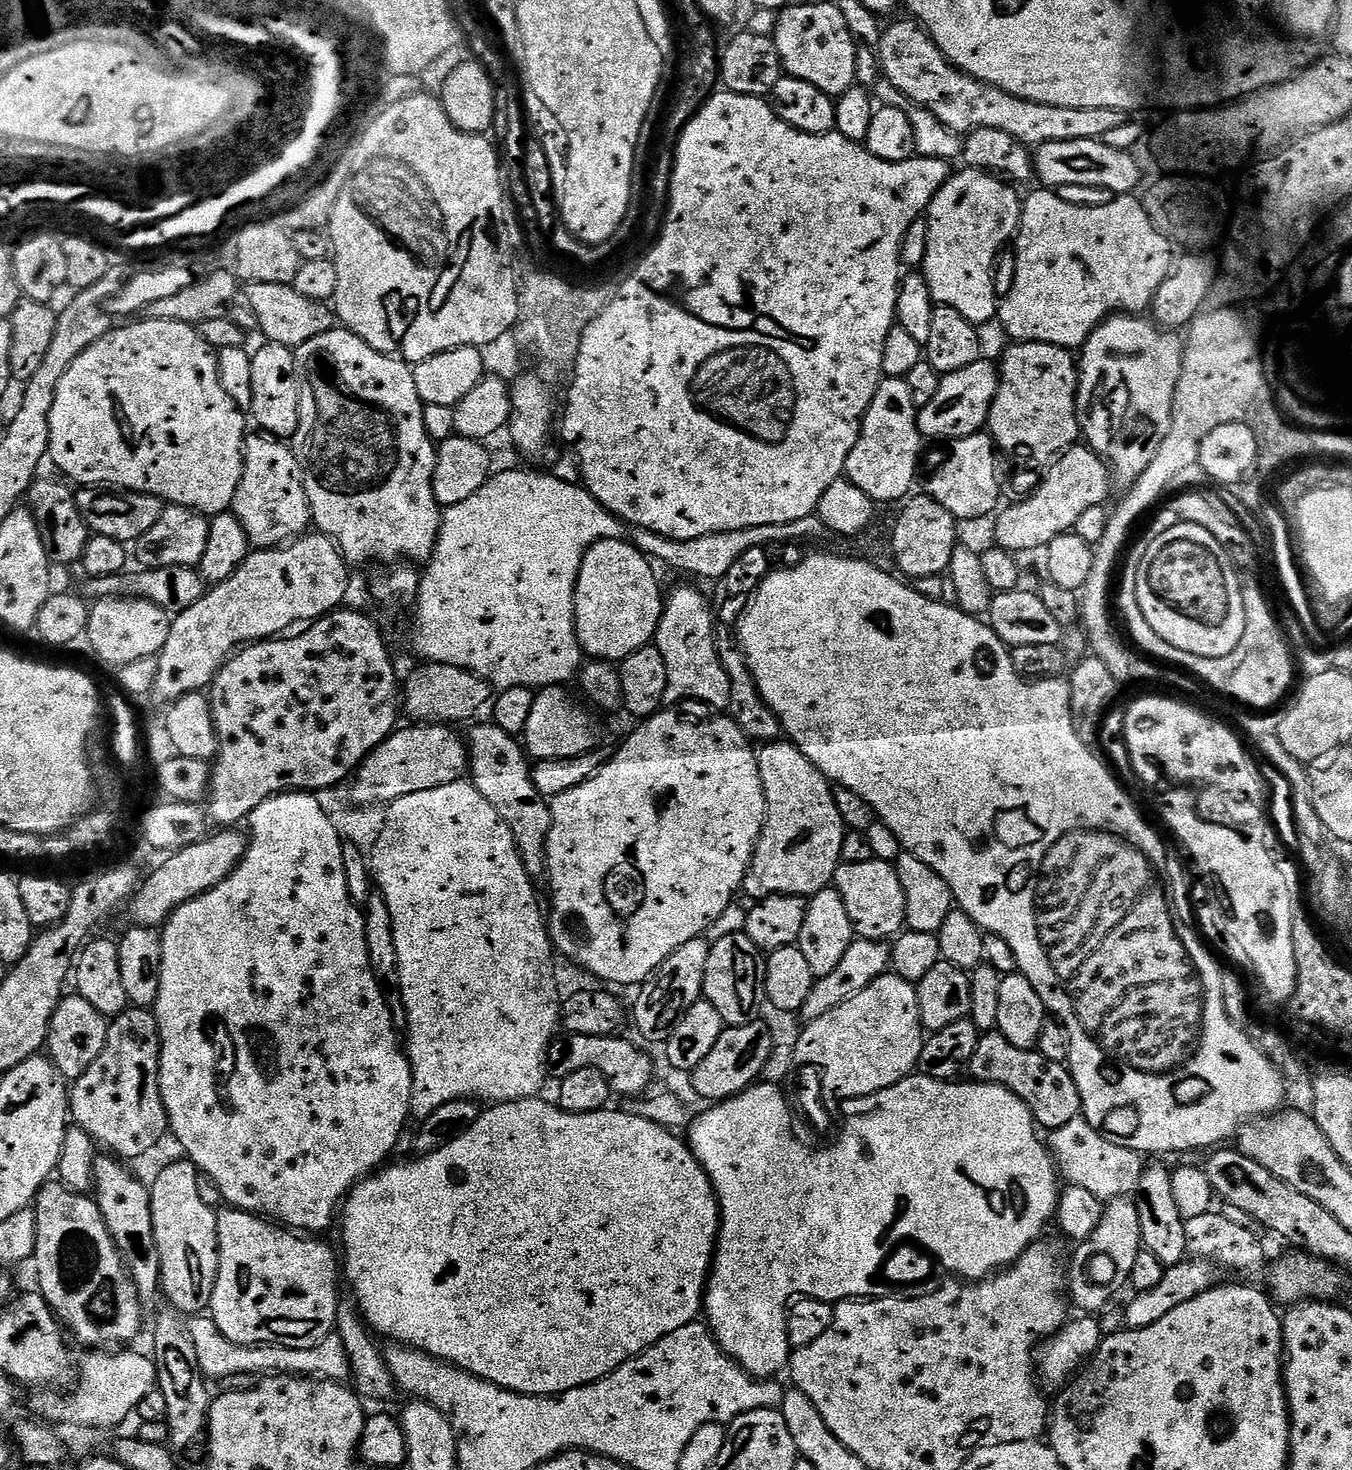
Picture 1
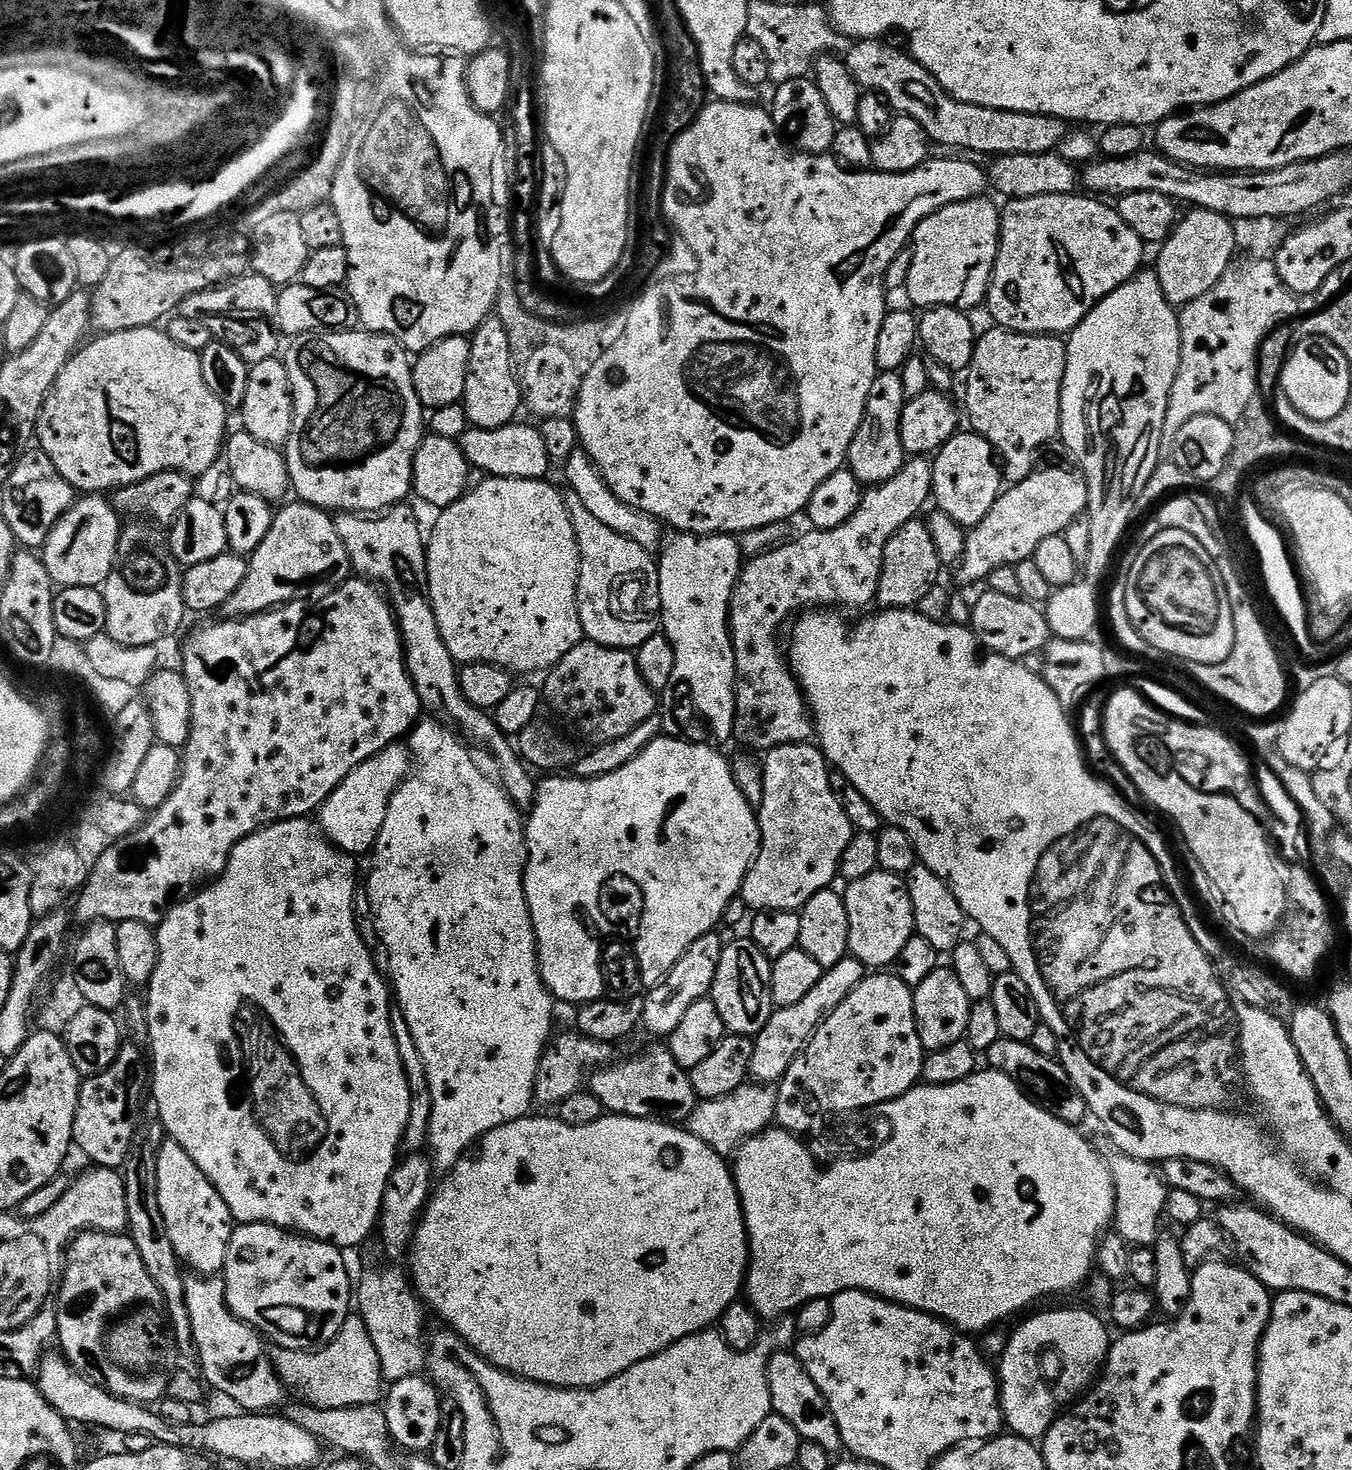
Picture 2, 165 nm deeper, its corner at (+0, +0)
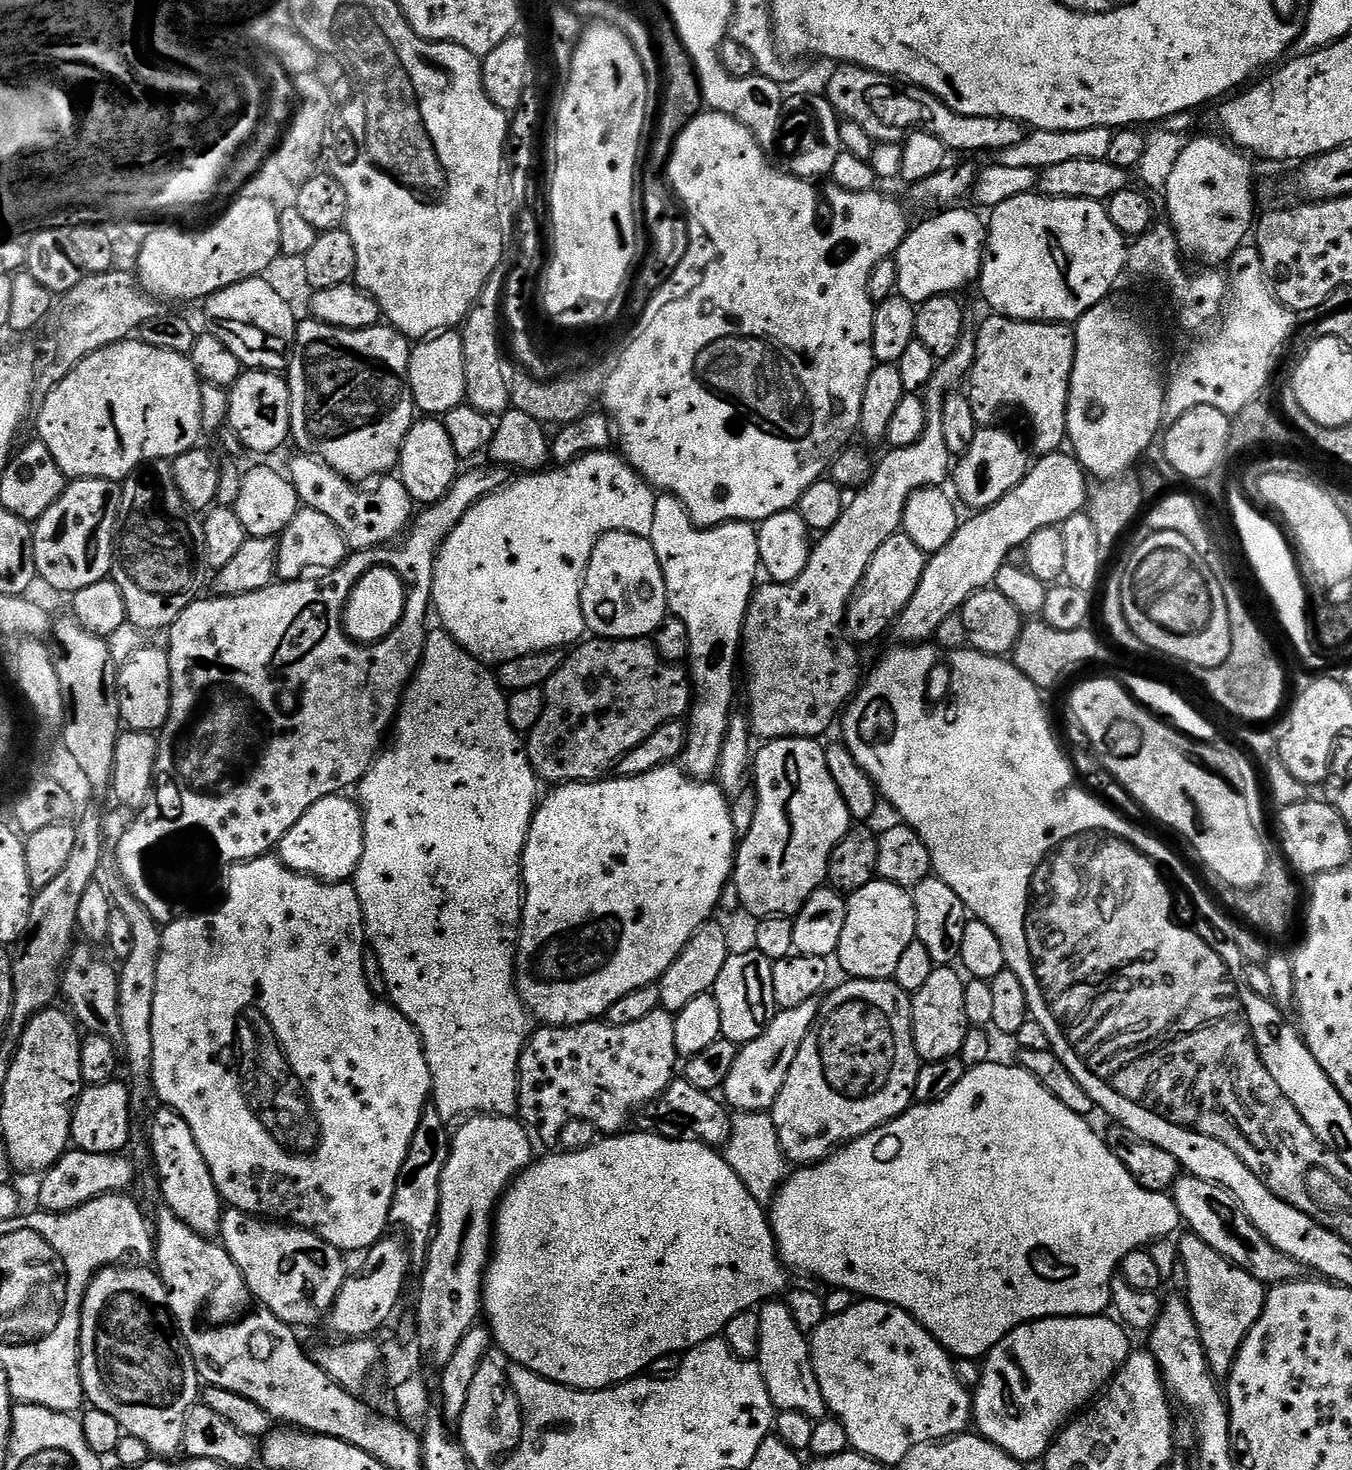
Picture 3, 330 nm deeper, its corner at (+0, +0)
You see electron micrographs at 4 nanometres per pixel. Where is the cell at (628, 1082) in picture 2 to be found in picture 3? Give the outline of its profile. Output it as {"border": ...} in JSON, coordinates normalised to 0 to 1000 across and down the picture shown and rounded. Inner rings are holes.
{"border":[[[505,733],[498,734],[497,738],[484,750],[473,754],[473,767],[477,770],[484,770],[493,776],[517,776],[524,780],[535,780],[538,778],[540,771],[540,756],[526,743],[510,739]]]}

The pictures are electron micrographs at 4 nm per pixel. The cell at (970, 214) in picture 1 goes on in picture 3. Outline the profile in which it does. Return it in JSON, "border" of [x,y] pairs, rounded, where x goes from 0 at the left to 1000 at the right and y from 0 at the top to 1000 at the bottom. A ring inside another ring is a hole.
{"border":[[[704,140],[693,144],[695,144],[693,147],[672,157],[661,175],[664,181],[663,198],[665,201],[680,208],[692,201],[710,200],[715,193],[721,194],[724,191],[725,182],[728,180],[729,152],[713,141]]]}

